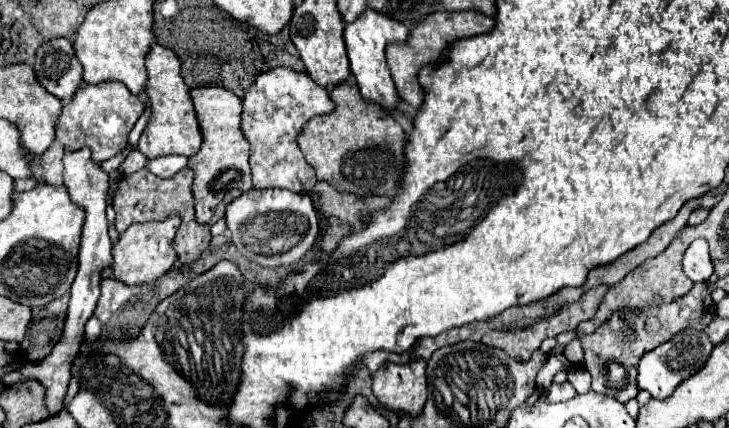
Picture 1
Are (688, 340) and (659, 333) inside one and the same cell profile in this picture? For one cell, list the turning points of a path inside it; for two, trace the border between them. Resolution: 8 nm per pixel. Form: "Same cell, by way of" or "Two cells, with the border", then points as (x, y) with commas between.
Two cells, with the border (639, 389), (637, 383), (638, 364), (642, 356), (646, 355), (646, 352), (651, 352), (654, 348), (671, 340), (678, 332), (690, 328), (704, 330)

